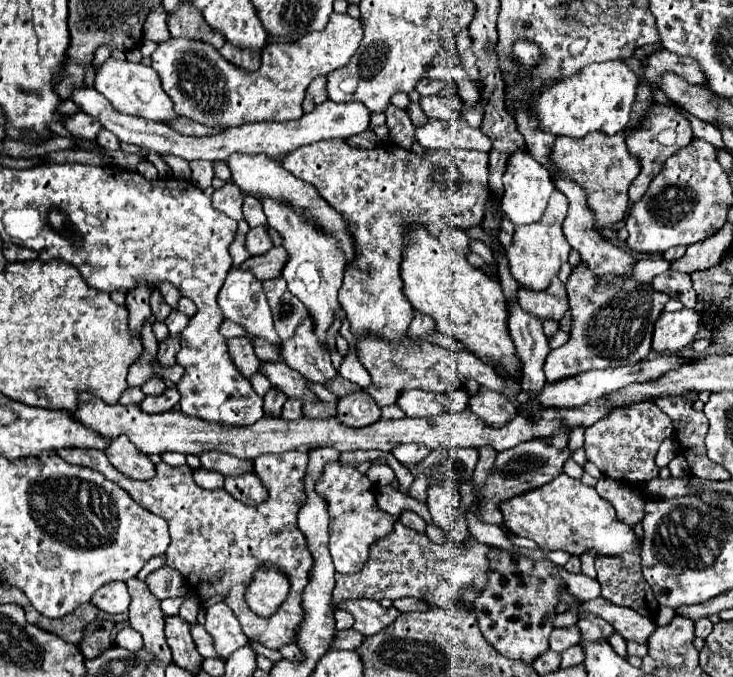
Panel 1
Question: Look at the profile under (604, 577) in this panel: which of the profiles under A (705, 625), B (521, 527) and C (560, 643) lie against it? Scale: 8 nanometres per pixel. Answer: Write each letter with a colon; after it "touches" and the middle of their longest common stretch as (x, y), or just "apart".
A: apart
B: touches (617, 554)
C: apart

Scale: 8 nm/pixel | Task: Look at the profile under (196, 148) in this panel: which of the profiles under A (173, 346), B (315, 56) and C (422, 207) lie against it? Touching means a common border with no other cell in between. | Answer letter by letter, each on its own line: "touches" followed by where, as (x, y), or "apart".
A: apart
B: touches (262, 121)
C: touches (317, 141)

